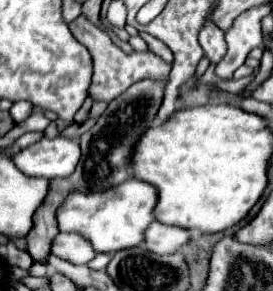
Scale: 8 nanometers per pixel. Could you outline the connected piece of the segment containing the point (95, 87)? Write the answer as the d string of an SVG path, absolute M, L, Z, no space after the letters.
M85 16L75 18L73 24L69 24L69 30L91 52L91 58L93 58L93 82L89 86L89 96L93 98L93 102L111 102L113 98L117 98L121 92L125 92L131 84L135 84L139 80L145 80L145 78L165 80L169 76L171 64L167 64L165 60L161 60L159 56L155 56L149 50L147 52L133 50L131 54L125 54L119 46L113 44L113 40L109 38L107 32L103 32L101 28L91 24Z

